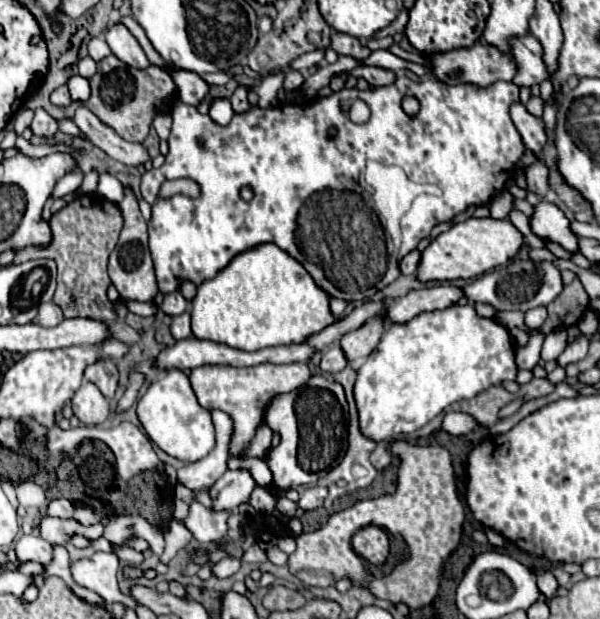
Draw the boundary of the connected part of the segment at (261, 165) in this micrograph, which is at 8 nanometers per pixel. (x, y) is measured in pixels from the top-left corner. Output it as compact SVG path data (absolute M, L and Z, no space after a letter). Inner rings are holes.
M400 75L400 77L396 77L396 81L394 81L392 85L386 85L386 87L374 87L374 89L368 89L368 91L360 91L360 89L356 89L356 87L354 87L354 89L342 89L342 91L338 91L338 93L332 93L330 97L316 99L316 101L310 103L310 105L292 105L292 103L290 103L290 105L270 107L270 109L254 107L254 109L248 111L248 113L234 115L234 119L232 119L232 123L230 123L228 127L216 125L208 115L198 113L196 107L186 107L186 103L178 103L178 105L174 107L174 111L172 111L172 119L174 119L174 121L172 121L172 133L170 133L170 137L168 137L170 151L168 151L168 155L166 155L166 161L164 161L162 167L150 169L150 171L146 171L146 173L142 175L142 197L152 205L152 219L148 221L148 235L150 235L150 253L152 253L152 259L154 259L154 269L156 269L156 279L158 279L160 291L162 291L162 293L172 293L172 291L176 291L176 289L178 289L178 283L180 283L182 279L190 279L194 285L198 285L198 283L202 283L202 281L206 281L206 279L212 279L220 269L224 269L224 267L230 263L230 259L232 259L234 255L238 255L238 253L242 253L242 251L246 251L246 249L250 249L250 247L254 247L254 245L258 245L258 243L272 241L272 243L276 243L278 247L282 247L284 251L288 251L290 255L294 255L294 259L298 259L298 261L306 267L306 271L310 271L310 275L314 277L314 281L316 281L330 297L342 297L342 299L348 299L348 301L350 301L350 293L340 291L340 289L324 275L322 267L310 263L308 257L306 257L306 255L302 253L302 249L298 247L298 241L296 241L296 237L294 237L294 231L296 231L296 225L298 225L298 211L300 211L302 203L304 203L314 191L324 191L324 189L352 191L350 185L354 183L354 173L358 173L358 175L362 177L368 159L398 165L398 167L402 167L404 173L406 173L412 181L416 181L416 183L434 183L434 185L438 185L438 187L442 189L442 193L444 193L442 199L438 201L438 203L442 203L440 209L436 207L436 211L434 211L434 213L438 213L438 215L426 217L426 233L402 233L402 243L400 243L400 249L398 249L398 253L396 253L396 257L394 257L394 261L400 261L400 259L402 259L406 253L410 253L424 237L428 237L428 233L432 231L434 225L444 223L444 221L450 221L452 217L464 213L464 211L470 209L470 207L484 207L484 205L488 205L488 203L490 203L496 195L500 195L502 189L506 189L506 185L512 181L514 167L516 167L516 163L520 161L520 157L524 155L524 151L526 151L526 147L524 147L524 143L522 143L522 137L520 137L518 129L514 127L514 123L512 123L512 119L510 119L510 105L512 105L514 101L518 101L518 99L520 99L520 87L518 87L516 83L512 83L512 81L510 81L510 83L498 81L498 83L490 85L490 87L478 87L478 85L472 85L472 83L446 85L446 83L438 81L438 79L424 79L424 81L418 81L418 83L416 83L416 81L408 79L406 75ZM404 95L414 95L414 97L420 101L420 113L418 113L416 117L408 117L408 115L402 111L400 101L402 101ZM356 97L362 99L362 101L366 101L366 105L370 107L370 121L364 123L364 125L352 123L352 121L342 113L342 109L340 109L340 103L342 103L342 101L356 99ZM332 125L338 129L338 137L336 137L336 139L328 139L328 137L326 137L328 127L332 127ZM178 177L188 177L188 179L196 181L196 183L200 185L200 197L196 197L196 199L186 197L186 195L174 195L174 197L170 197L170 199L158 197L158 187L160 187L164 181L168 181L168 179L178 179ZM244 185L250 185L250 187L254 189L254 199L252 199L250 203L244 201L244 199L238 195L240 189L242 189Z

